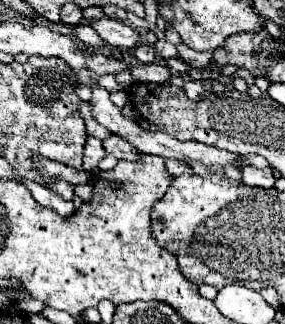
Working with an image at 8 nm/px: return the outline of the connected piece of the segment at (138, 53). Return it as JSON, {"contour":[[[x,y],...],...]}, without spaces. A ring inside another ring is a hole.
{"contour":[[[147,44],[137,46],[135,52],[133,52],[133,56],[135,56],[139,62],[143,62],[143,64],[151,64],[151,62],[155,62],[155,50],[153,50],[151,46],[147,46]]]}

